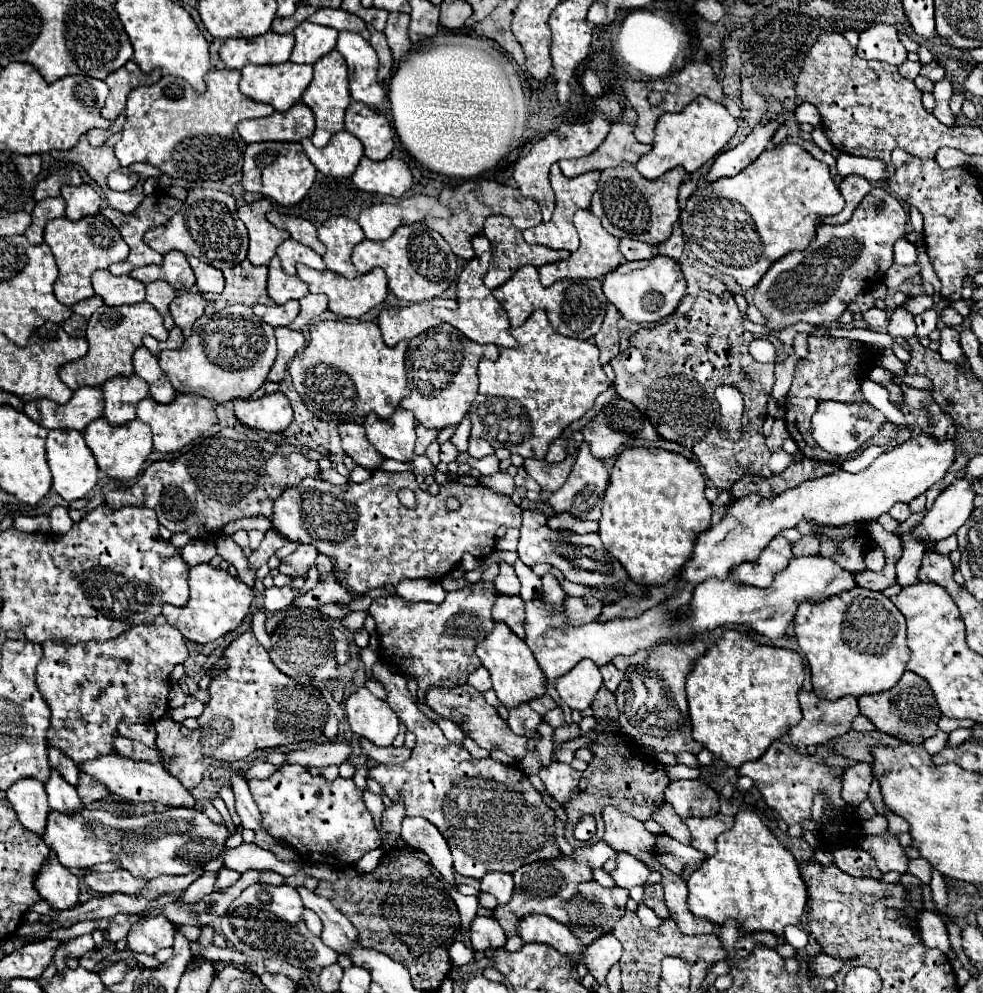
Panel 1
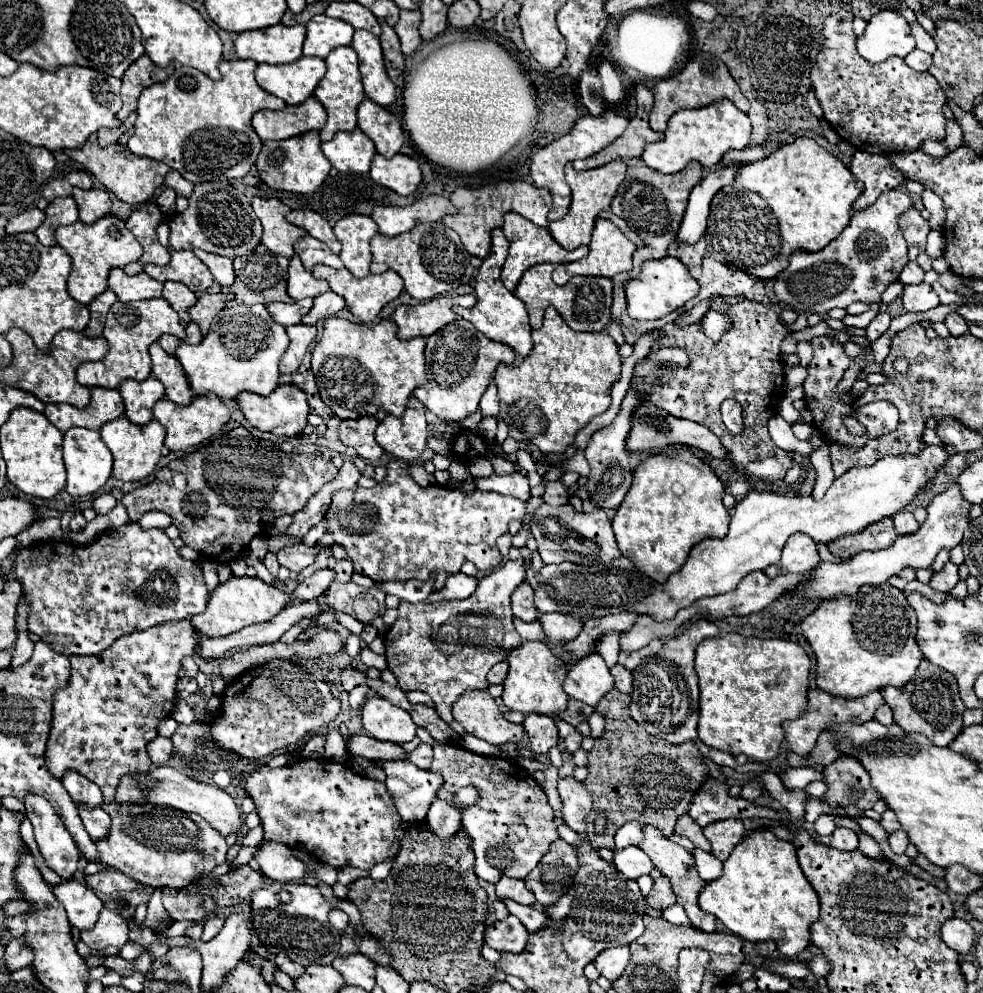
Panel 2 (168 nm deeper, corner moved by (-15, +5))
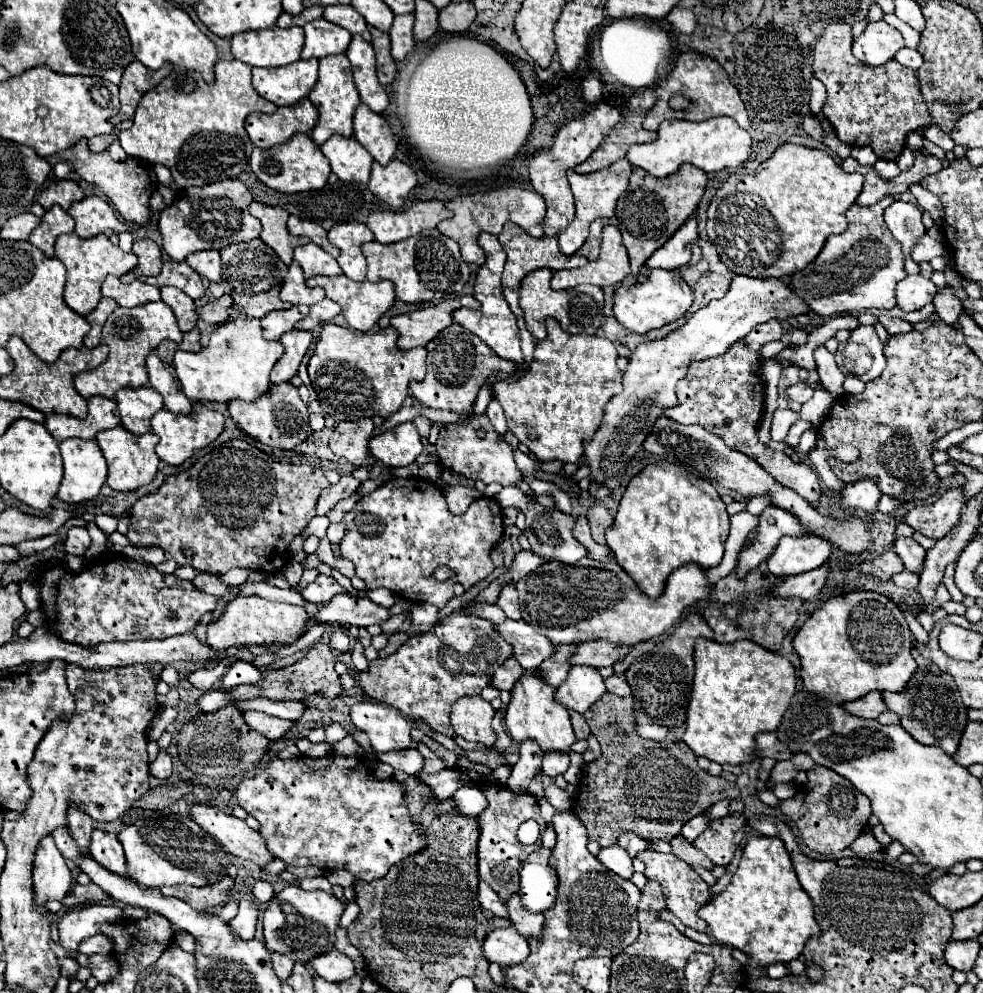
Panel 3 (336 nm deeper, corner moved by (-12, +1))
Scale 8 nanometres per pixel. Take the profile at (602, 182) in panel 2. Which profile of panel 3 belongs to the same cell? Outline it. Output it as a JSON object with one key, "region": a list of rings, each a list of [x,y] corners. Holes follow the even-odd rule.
{"region":[[[620,158],[612,166],[608,166],[604,170],[598,170],[598,172],[592,172],[592,174],[576,174],[574,170],[568,172],[570,188],[572,188],[574,200],[576,200],[576,216],[568,224],[568,228],[558,234],[558,244],[560,244],[560,250],[564,254],[576,254],[576,250],[586,242],[588,228],[596,218],[612,218],[614,216],[616,200],[628,188],[630,172],[632,172],[632,166],[630,166],[630,162],[626,158]]]}

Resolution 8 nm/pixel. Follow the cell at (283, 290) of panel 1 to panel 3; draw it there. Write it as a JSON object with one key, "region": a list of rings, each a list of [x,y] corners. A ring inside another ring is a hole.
{"region":[[[294,260],[290,264],[288,276],[286,276],[284,284],[282,284],[280,298],[284,302],[290,302],[290,304],[306,304],[306,306],[312,306],[312,304],[324,300],[326,294],[324,294],[322,288],[308,288],[306,286],[306,278],[302,274],[302,268]]]}

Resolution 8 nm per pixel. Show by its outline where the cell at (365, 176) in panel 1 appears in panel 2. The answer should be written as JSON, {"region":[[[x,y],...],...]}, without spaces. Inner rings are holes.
{"region":[[[377,154],[373,158],[369,174],[377,184],[395,190],[401,196],[413,194],[421,184],[419,164],[405,154],[397,154],[393,158],[383,158]]]}

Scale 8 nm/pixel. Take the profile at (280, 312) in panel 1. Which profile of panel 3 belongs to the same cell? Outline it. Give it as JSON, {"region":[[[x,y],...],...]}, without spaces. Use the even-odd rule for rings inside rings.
{"region":[[[292,306],[288,310],[274,310],[262,318],[262,330],[264,338],[278,340],[284,332],[290,332],[294,324],[302,318],[306,318],[310,312],[308,306]]]}

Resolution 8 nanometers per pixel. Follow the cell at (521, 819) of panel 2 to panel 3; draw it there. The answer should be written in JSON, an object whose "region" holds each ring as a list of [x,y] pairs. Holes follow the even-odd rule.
{"region":[[[486,786],[484,792],[488,798],[488,808],[478,816],[478,824],[480,824],[478,874],[480,874],[480,880],[488,882],[494,888],[494,892],[500,896],[500,900],[506,904],[508,896],[518,892],[520,866],[536,848],[540,848],[540,842],[536,842],[534,846],[520,844],[516,838],[516,830],[526,820],[536,820],[540,826],[544,826],[544,820],[540,816],[538,800],[530,794],[520,794],[514,798],[512,792],[508,792],[508,788],[504,786]]]}

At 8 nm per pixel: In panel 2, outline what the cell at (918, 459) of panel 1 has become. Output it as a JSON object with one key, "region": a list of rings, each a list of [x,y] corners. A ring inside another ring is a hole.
{"region":[[[925,446],[919,454],[885,456],[867,468],[849,468],[833,480],[821,500],[813,496],[783,496],[775,492],[751,492],[735,504],[729,532],[725,538],[705,538],[689,552],[683,568],[669,576],[665,584],[639,574],[631,560],[619,556],[611,564],[551,564],[541,570],[541,582],[535,590],[539,612],[563,612],[581,620],[619,614],[621,610],[649,614],[655,620],[669,620],[681,608],[699,598],[715,596],[737,588],[741,578],[755,570],[777,564],[781,548],[795,532],[803,532],[817,542],[829,542],[843,534],[853,534],[865,526],[893,516],[925,490],[927,484],[945,468],[949,452],[945,446]]]}

